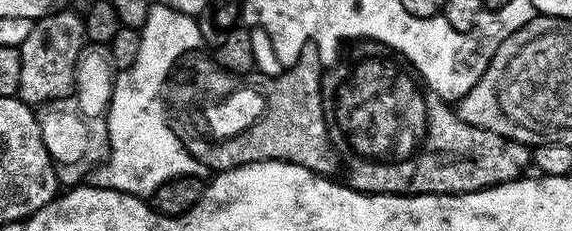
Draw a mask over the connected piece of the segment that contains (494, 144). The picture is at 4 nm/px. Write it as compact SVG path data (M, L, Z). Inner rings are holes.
M430 94L427 110L432 113L432 132L430 133L431 151L414 165L398 165L397 167L378 167L377 164L356 163L347 171L348 187L366 194L384 194L387 196L436 196L438 194L456 194L459 192L478 192L481 188L493 188L497 184L506 184L512 180L520 180L526 175L525 167L531 164L531 152L524 148L517 138L500 136L491 130L483 130L463 122L461 117L446 101Z

